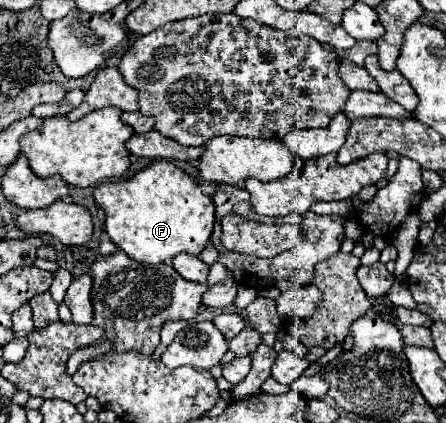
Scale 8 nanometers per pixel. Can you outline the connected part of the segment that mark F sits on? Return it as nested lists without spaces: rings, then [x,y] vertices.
[[[166,160],[148,164],[132,178],[98,184],[94,200],[106,214],[104,230],[110,240],[136,262],[168,262],[180,252],[198,256],[214,228],[212,198],[202,194],[194,178]]]

